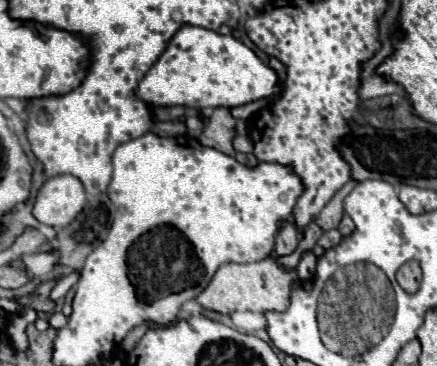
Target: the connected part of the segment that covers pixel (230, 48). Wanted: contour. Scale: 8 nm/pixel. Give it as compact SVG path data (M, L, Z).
M182 25L158 61L138 83L136 97L152 107L182 105L202 111L208 107L232 109L262 97L272 99L280 91L278 75L244 43L204 27Z

